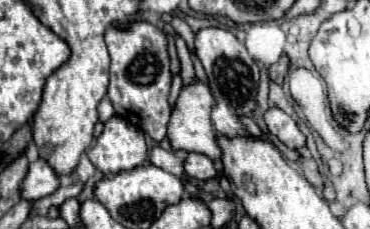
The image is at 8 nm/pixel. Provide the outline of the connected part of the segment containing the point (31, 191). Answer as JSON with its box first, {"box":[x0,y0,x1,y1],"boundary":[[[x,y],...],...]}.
{"box":[22,158,60,200],"boundary":[[[40,158],[28,168],[26,182],[22,184],[22,198],[38,200],[38,198],[44,198],[56,192],[58,186],[60,186],[60,176],[50,168],[46,160]]]}

